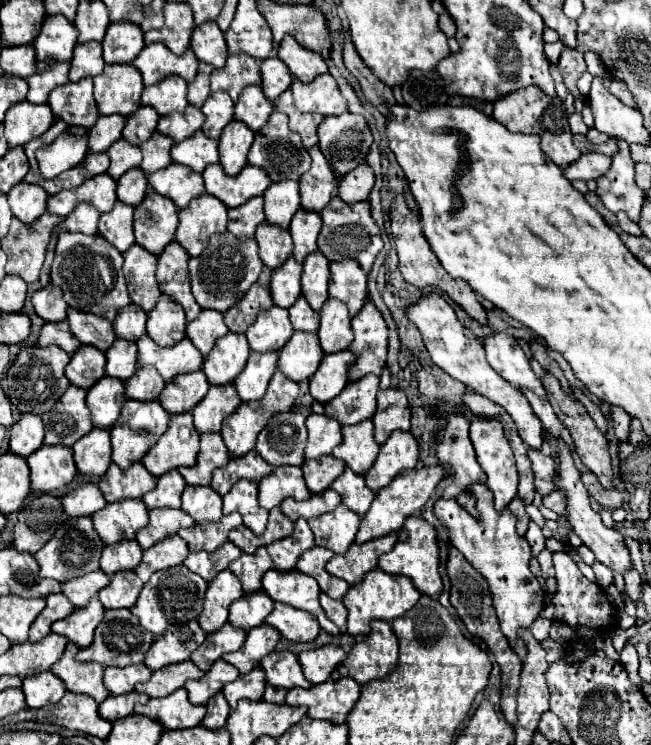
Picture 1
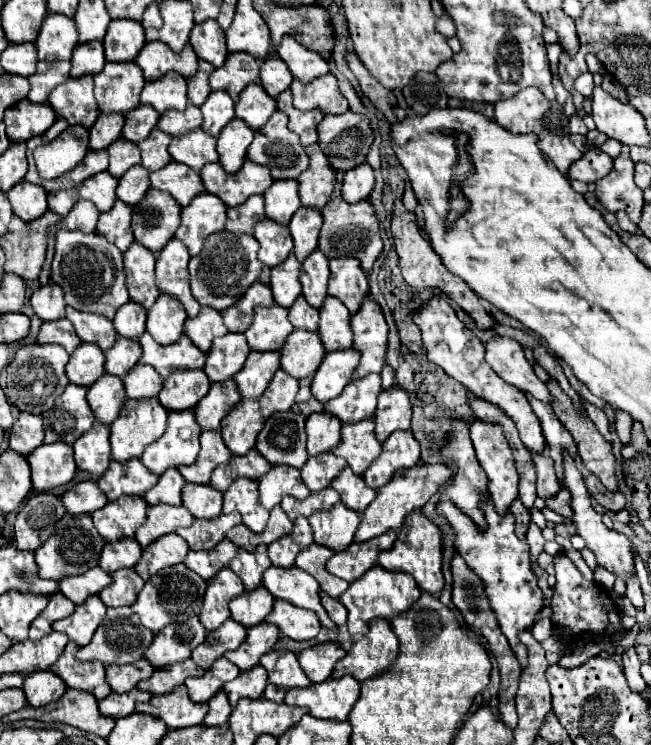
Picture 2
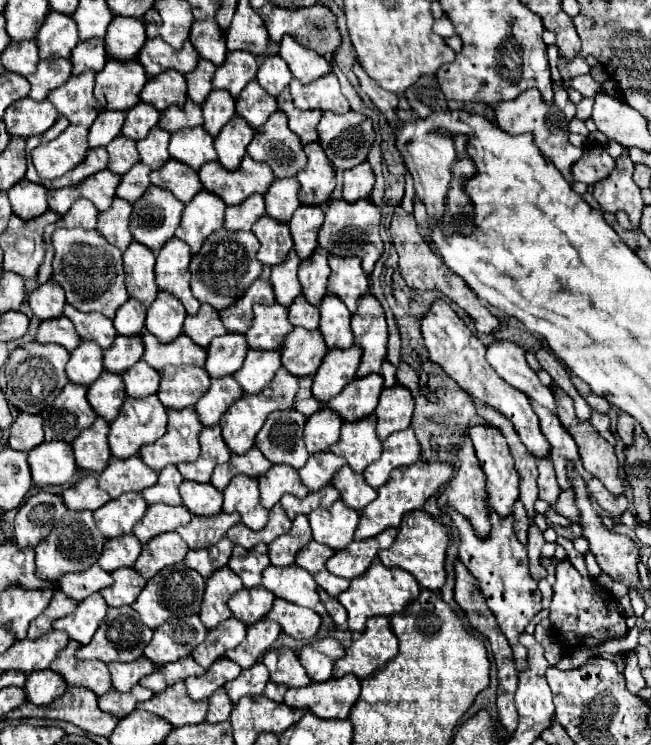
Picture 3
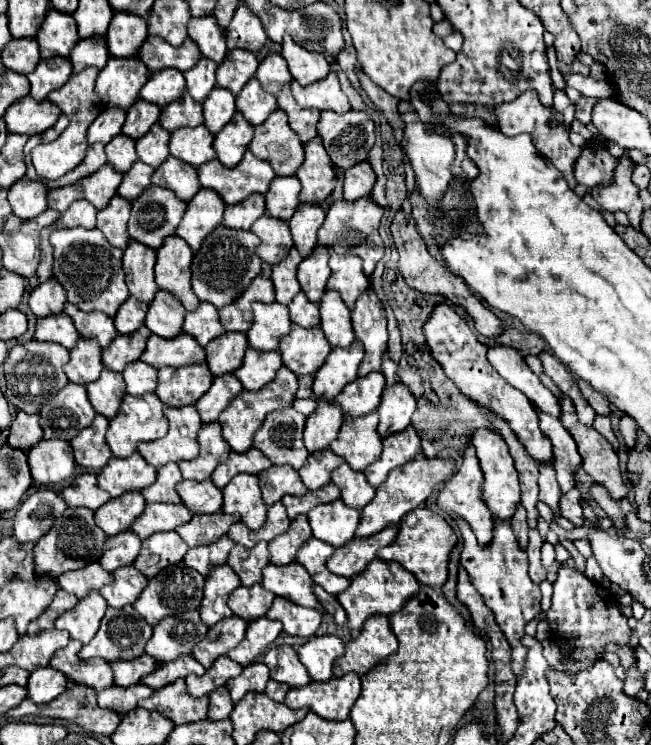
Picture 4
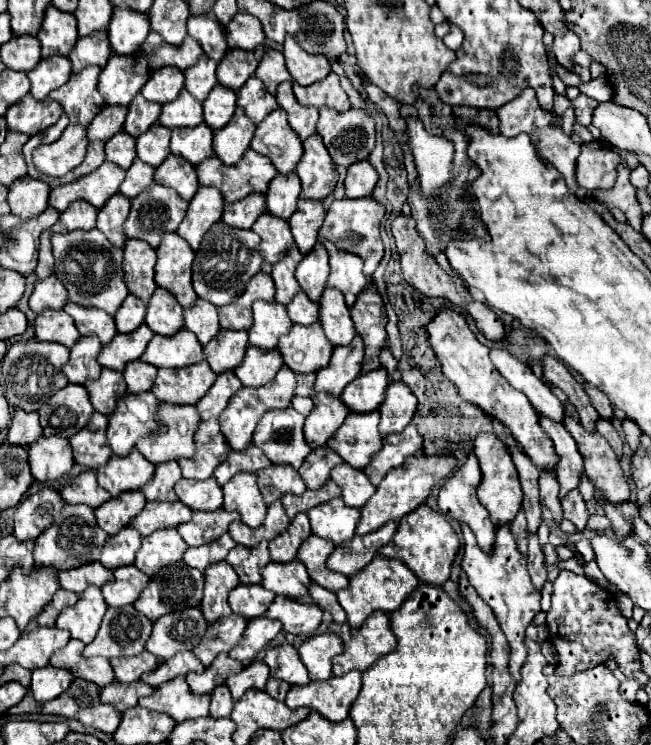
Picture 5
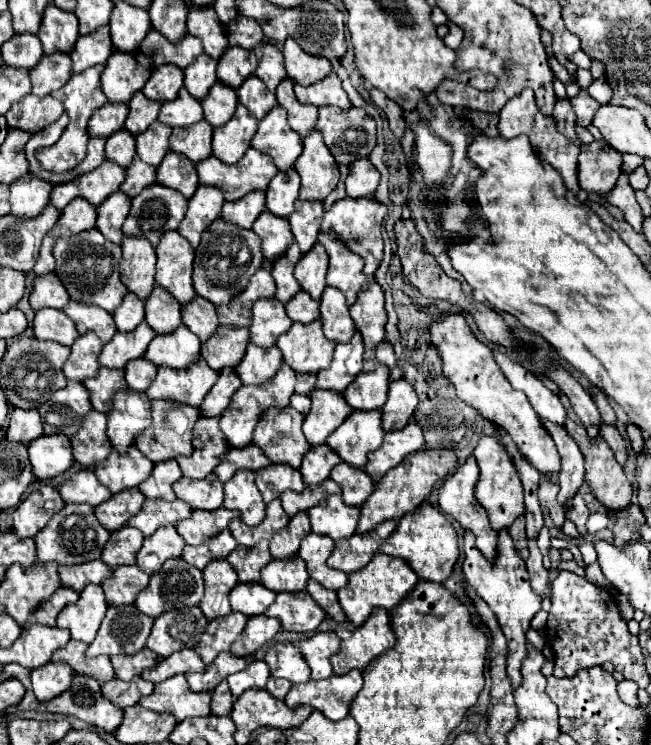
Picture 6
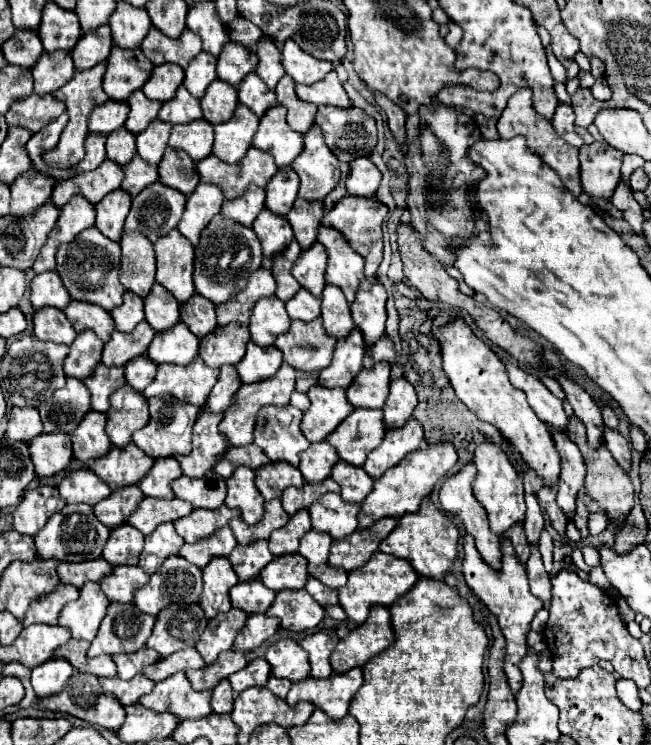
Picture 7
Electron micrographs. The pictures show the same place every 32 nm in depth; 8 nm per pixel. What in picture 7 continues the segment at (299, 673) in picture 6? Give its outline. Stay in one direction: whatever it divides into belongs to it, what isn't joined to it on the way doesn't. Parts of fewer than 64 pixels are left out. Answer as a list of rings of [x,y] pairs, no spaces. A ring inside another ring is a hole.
[[[284,638],[270,644],[266,648],[266,658],[272,666],[272,674],[278,678],[300,682],[310,676],[308,652],[304,652],[304,648],[300,648],[292,638]]]

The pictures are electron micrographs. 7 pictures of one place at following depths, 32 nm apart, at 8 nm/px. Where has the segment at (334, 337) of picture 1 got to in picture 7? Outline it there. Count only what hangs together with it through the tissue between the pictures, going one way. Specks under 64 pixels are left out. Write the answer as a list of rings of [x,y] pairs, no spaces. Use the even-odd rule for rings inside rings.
[[[326,284],[322,294],[322,320],[328,334],[336,338],[346,338],[354,328],[354,320],[350,316],[350,306],[344,298],[344,292],[334,284]]]

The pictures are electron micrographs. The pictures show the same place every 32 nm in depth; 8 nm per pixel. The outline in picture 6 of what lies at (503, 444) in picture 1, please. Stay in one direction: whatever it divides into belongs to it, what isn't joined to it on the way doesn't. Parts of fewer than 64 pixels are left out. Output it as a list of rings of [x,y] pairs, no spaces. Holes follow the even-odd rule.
[[[484,436],[484,440],[480,440],[476,450],[474,450],[474,458],[476,458],[476,464],[480,468],[480,478],[478,478],[476,488],[474,488],[476,500],[486,508],[488,518],[490,518],[490,526],[496,532],[510,528],[512,522],[524,514],[522,482],[520,482],[520,476],[512,464],[510,456],[496,440],[492,440],[492,436]]]

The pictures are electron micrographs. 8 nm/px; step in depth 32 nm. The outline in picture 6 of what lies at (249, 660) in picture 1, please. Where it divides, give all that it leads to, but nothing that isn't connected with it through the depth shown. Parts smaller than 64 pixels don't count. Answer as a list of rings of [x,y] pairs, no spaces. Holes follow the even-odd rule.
[[[264,614],[250,616],[244,632],[236,638],[236,642],[232,644],[230,652],[236,654],[236,656],[246,658],[246,656],[254,654],[262,644],[272,640],[278,630],[280,630],[280,620],[268,618]]]

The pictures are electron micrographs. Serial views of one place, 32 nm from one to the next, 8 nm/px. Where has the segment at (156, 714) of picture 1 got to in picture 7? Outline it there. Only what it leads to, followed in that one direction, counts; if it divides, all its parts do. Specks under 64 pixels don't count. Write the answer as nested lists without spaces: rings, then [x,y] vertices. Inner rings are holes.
[[[176,672],[170,678],[158,682],[150,694],[144,694],[140,698],[140,702],[156,712],[172,712],[180,720],[198,720],[212,714],[210,694],[212,692],[192,690],[184,672]]]

